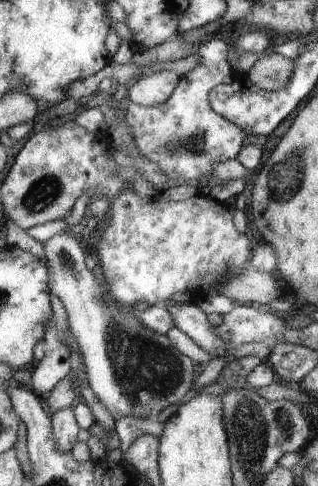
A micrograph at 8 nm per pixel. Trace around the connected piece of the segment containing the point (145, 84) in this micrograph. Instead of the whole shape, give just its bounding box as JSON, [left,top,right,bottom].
[128,70,182,106]

